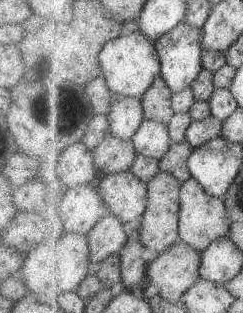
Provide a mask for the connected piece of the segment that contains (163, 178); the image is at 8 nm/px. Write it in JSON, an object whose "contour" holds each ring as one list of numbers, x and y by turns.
{"contour":[[162,171,147,183,149,207,138,230,148,251,161,254,181,241,179,224,182,186,183,183,175,175]]}

